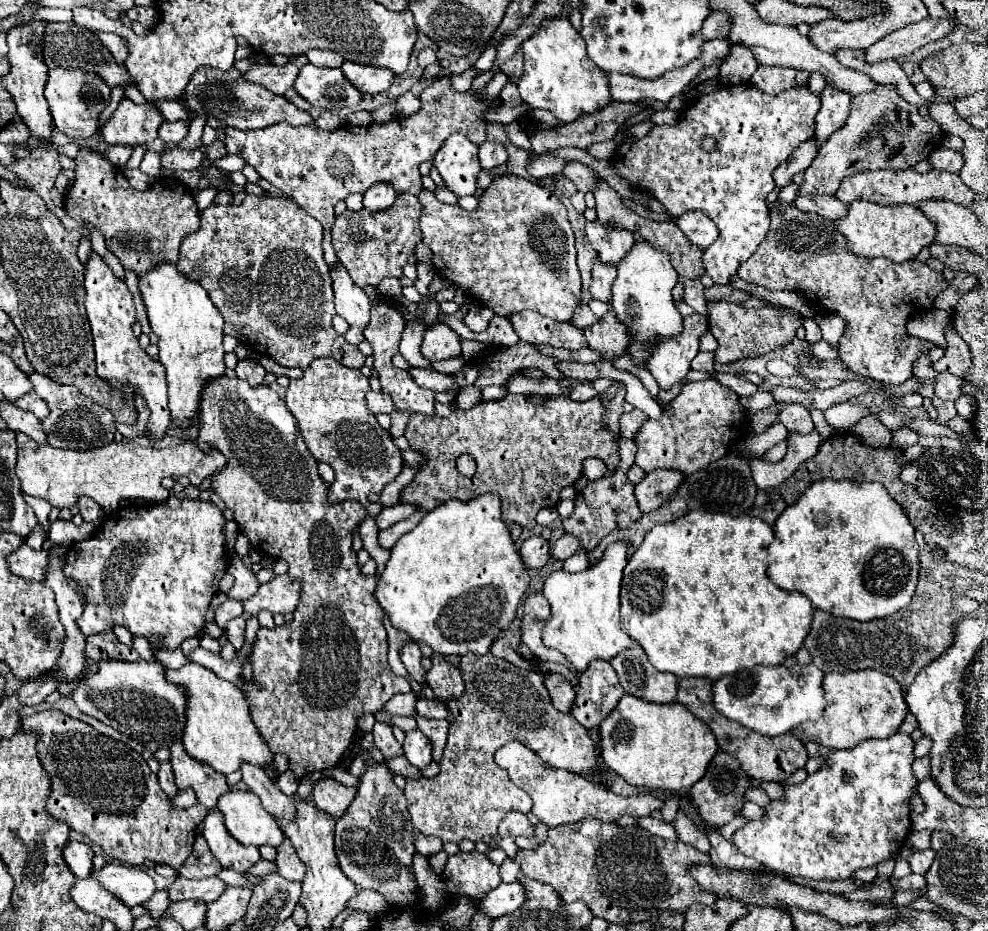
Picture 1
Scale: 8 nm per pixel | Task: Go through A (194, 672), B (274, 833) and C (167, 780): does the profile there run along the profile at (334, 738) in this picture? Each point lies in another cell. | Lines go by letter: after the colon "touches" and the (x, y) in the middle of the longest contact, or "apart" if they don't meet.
A: touches (254, 723)
B: apart
C: apart

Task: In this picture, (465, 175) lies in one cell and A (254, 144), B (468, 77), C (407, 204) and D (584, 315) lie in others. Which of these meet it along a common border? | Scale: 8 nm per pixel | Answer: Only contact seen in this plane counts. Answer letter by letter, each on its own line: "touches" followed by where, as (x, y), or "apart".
A: touches (449, 136)
B: apart
C: apart
D: apart

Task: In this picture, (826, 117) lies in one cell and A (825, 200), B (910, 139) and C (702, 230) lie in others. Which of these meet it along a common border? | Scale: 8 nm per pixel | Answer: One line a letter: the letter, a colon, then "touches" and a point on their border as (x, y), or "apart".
A: apart
B: touches (843, 122)
C: apart

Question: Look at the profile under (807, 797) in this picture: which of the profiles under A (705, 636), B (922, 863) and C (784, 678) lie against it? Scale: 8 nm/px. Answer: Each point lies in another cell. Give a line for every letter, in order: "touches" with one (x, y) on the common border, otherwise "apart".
A: apart
B: touches (895, 852)
C: apart

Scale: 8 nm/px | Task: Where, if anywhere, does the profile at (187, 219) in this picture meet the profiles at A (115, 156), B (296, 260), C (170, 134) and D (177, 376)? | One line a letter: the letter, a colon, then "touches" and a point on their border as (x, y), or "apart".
A: touches (110, 162)
B: touches (188, 235)
C: apart
D: touches (154, 265)

